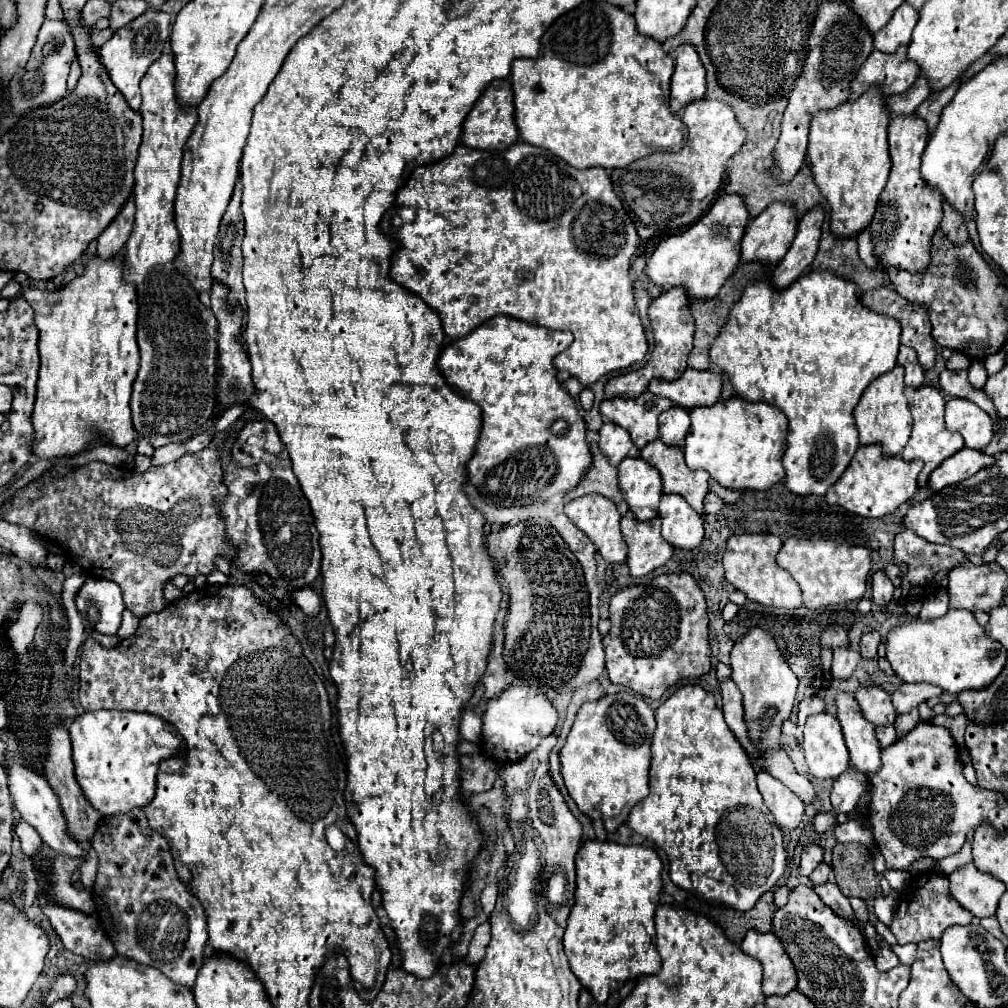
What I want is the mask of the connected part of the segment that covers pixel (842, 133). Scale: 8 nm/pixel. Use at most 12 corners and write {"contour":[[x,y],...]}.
{"contour":[[879,91],[811,121],[807,163],[851,239],[889,179]]}

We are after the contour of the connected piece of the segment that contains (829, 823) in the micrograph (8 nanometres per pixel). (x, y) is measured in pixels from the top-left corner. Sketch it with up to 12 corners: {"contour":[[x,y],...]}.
{"contour":[[835,811],[817,813],[813,829],[817,833],[833,829]]}

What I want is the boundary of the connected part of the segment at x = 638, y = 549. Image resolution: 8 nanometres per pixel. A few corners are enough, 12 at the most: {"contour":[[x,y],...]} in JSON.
{"contour":[[621,519],[631,577],[643,577],[671,559],[661,519]]}

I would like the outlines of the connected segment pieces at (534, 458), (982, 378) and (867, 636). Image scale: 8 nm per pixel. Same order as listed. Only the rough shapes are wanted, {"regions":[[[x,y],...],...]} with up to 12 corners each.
{"regions":[[[497,315],[437,359],[481,407],[467,481],[505,507],[591,465],[553,357],[573,335]],[[983,361],[969,367],[969,383],[981,389],[987,381]],[[877,631],[861,636],[860,653],[865,659],[877,657],[881,636]]]}

